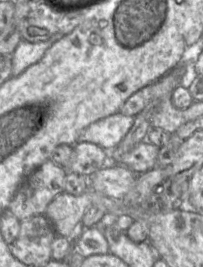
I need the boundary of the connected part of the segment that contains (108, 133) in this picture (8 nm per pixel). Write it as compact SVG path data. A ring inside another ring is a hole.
M116 113L90 124L77 142L94 143L106 151L114 150L134 124L135 117Z

